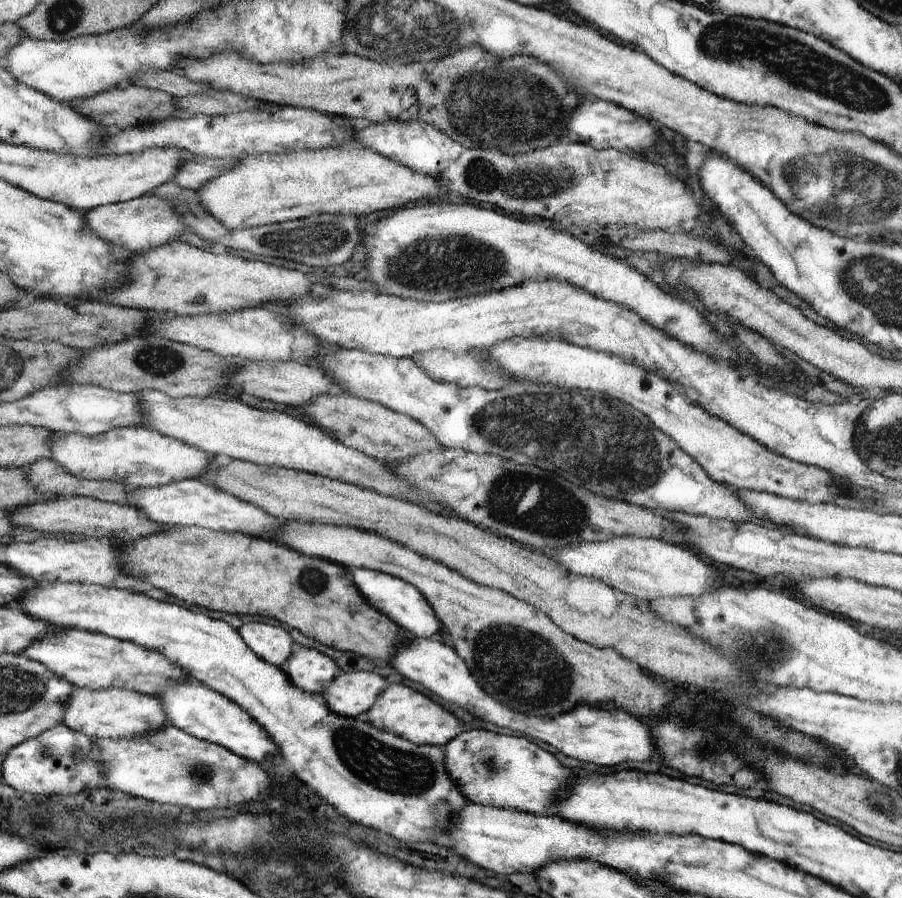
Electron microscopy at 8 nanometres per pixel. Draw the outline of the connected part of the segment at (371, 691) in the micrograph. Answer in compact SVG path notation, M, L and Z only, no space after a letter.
M353 671L337 676L322 696L332 712L340 716L366 720L383 690L390 685L374 672Z

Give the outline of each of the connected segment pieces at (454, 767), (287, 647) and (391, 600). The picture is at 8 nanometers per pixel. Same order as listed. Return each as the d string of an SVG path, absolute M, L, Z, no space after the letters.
M490 727L484 728L484 730L463 732L462 735L458 735L450 743L445 744L443 751L444 756L448 756L446 766L448 766L448 772L452 772L452 780L458 784L458 788L466 800L471 803L548 816L548 814L552 814L550 804L554 802L558 790L562 788L562 784L568 782L568 770L562 768L560 762L550 752L546 752L525 737L506 736L500 730Z
M250 622L240 627L238 631L257 657L280 667L283 671L286 670L288 659L292 656L294 640L284 628Z
M354 567L350 568L350 571L354 577L355 585L363 597L381 613L391 617L406 635L423 639L439 639L439 631L443 626L443 621L439 619L438 613L432 608L427 597L415 585L403 581L399 577L372 569Z

